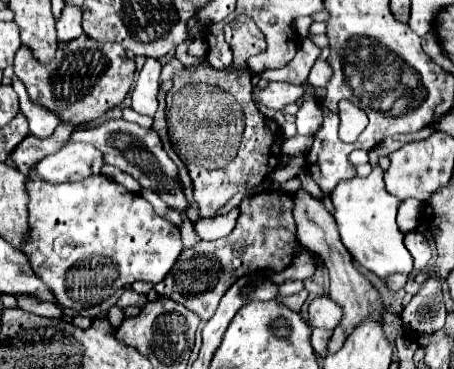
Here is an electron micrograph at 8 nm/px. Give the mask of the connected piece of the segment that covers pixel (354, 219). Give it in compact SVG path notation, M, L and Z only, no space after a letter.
M373 165L371 175L365 179L353 177L343 181L341 187L335 187L329 197L333 203L333 217L339 227L341 241L359 265L383 279L393 273L411 273L413 257L405 249L403 233L395 223L401 201L385 191L383 169L379 165Z

